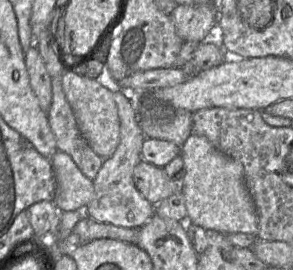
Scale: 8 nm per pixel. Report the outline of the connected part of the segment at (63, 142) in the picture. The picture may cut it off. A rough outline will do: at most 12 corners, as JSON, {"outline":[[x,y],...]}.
{"outline":[[51,78],[47,112],[57,150],[93,180],[103,158],[78,127],[62,87]]}

